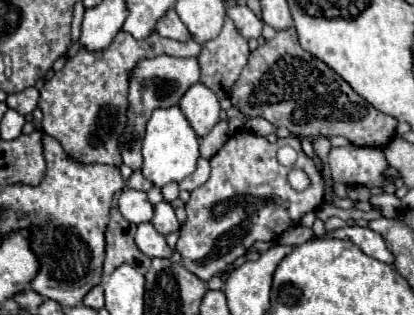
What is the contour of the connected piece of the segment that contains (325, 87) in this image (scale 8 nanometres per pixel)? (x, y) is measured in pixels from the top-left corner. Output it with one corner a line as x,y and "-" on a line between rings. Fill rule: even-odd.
296,28
280,30
264,46
250,52
248,64
230,90
230,102
248,118
262,116
270,124
284,126
302,136
344,136
354,146
368,148
386,148
396,136
398,120
378,112
334,70
308,54
298,44

